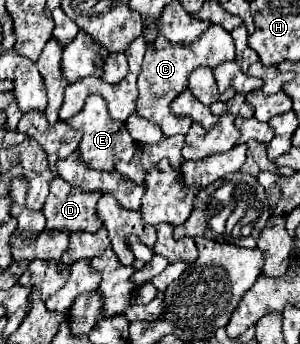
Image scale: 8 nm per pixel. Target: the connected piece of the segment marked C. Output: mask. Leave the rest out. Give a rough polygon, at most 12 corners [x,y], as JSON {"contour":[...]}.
{"contour":[[210,25],[194,43],[158,37],[138,77],[136,113],[166,137],[192,119],[170,111],[196,67],[234,61],[234,39]]}

